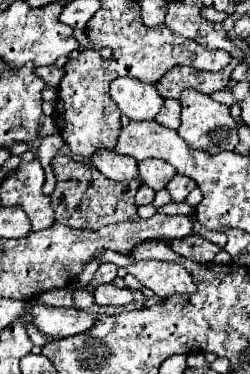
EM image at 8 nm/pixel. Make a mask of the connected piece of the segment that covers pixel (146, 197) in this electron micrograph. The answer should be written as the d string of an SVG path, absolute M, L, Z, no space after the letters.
M141 185L135 195L135 205L149 205L149 203L153 203L153 199L155 199L155 191L147 185Z

